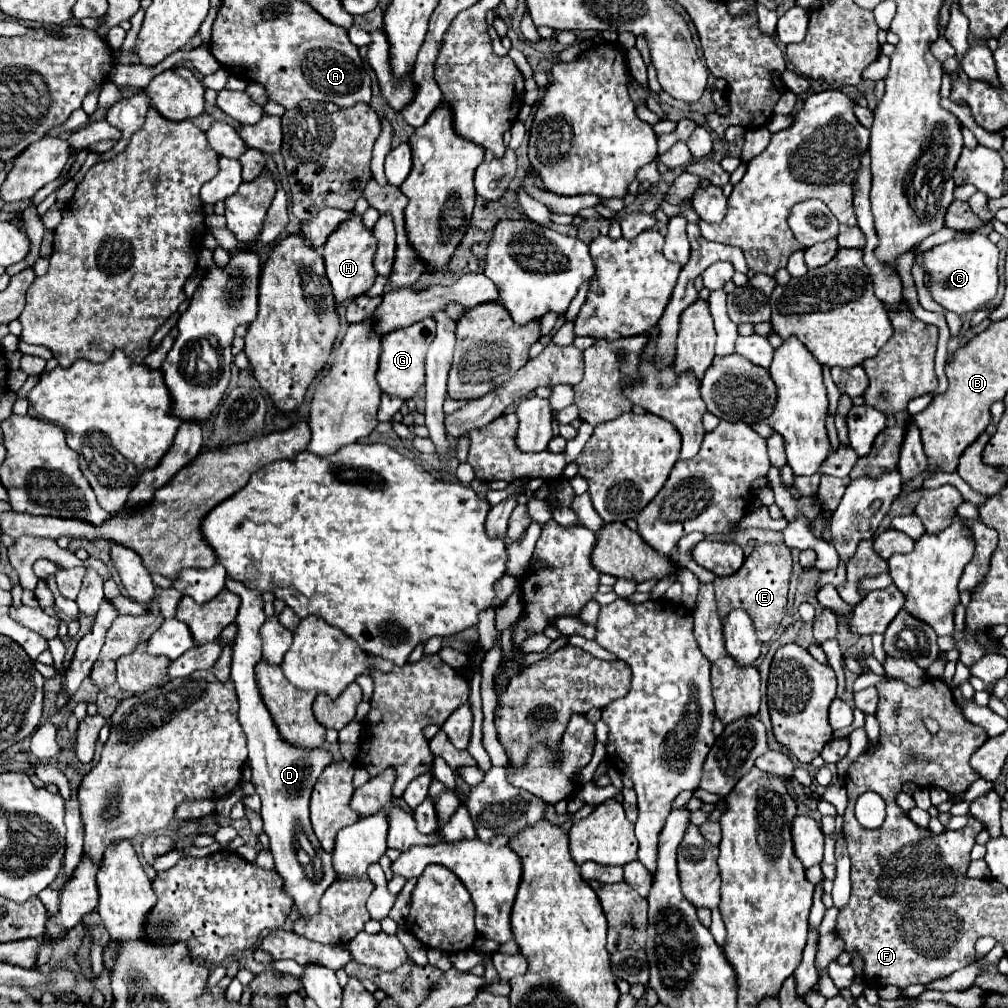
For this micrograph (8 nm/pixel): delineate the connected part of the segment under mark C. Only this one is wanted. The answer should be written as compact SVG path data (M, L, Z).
M980 231L964 241L946 241L930 251L922 259L924 273L930 277L930 295L946 311L958 315L974 313L984 309L996 295L998 289L998 247Z

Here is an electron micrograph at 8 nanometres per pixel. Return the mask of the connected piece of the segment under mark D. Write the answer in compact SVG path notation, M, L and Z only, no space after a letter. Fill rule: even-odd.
M226 577L226 589L240 595L240 611L236 617L236 639L232 645L234 657L232 657L232 681L236 683L236 695L238 695L238 721L246 733L246 745L248 745L248 763L252 769L252 785L256 787L256 793L262 799L262 821L264 831L270 837L270 851L276 861L276 871L286 883L286 893L294 899L294 903L300 909L300 915L314 915L318 913L318 901L336 879L336 871L332 869L332 857L320 847L312 825L310 825L310 795L312 787L318 781L320 773L334 761L332 751L324 747L316 749L300 749L292 743L286 743L284 737L280 737L276 723L272 721L272 715L268 713L258 683L254 667L260 661L260 625L266 621L264 615L264 601L262 593L256 593L254 589L248 589L246 585L240 585L240 581L232 581L232 577ZM304 845L310 845L306 851L310 855L310 871L306 871L298 861L298 851Z

